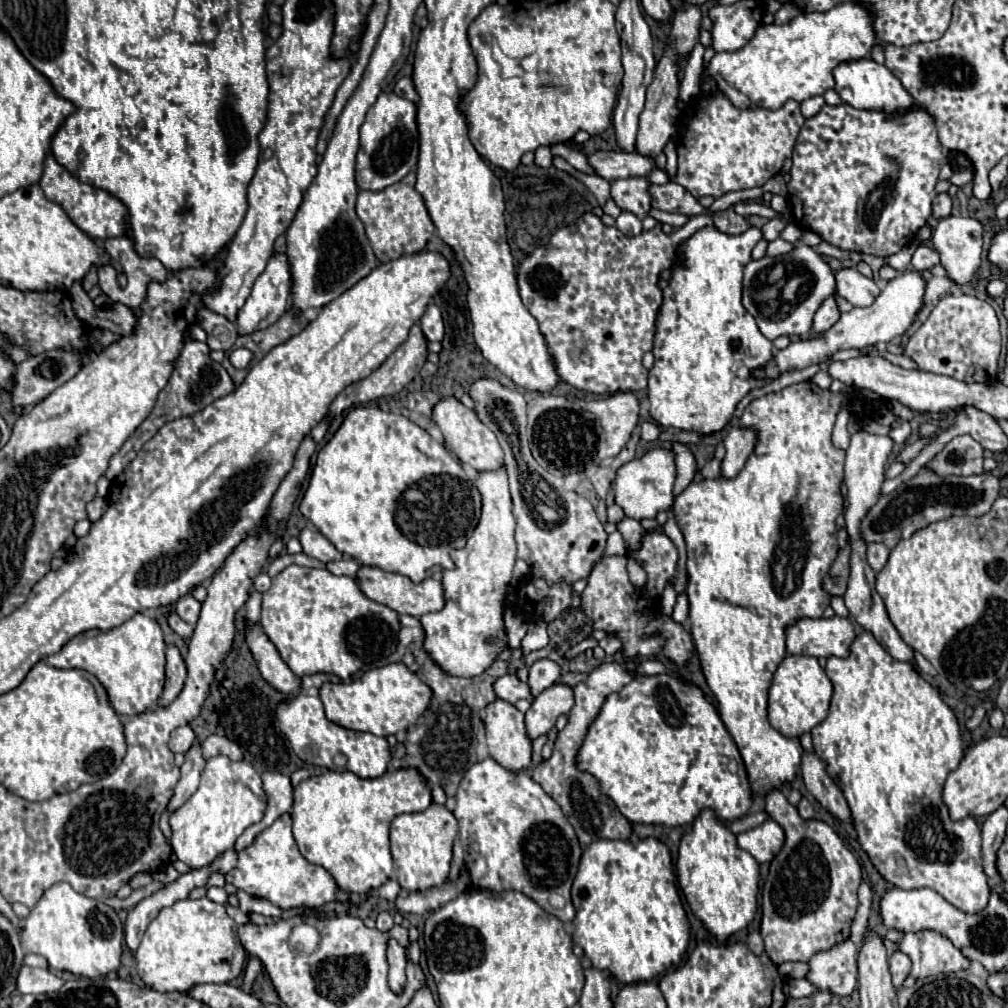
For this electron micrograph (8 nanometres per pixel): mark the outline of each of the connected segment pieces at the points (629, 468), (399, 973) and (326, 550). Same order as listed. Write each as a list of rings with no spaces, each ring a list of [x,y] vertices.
[[[657,447],[649,449],[643,457],[637,457],[617,469],[611,489],[615,493],[615,503],[625,511],[625,517],[635,521],[655,519],[659,511],[667,511],[673,505],[673,483],[677,477],[675,453],[673,449]]]
[[[391,939],[389,949],[387,949],[387,959],[389,959],[389,987],[397,995],[403,993],[403,983],[407,981],[405,977],[405,951]]]
[[[307,527],[307,529],[301,531],[299,541],[303,545],[303,553],[309,555],[309,557],[315,557],[323,563],[341,559],[341,553],[335,549],[335,545],[329,539],[325,539],[319,531],[313,531],[313,529]]]

